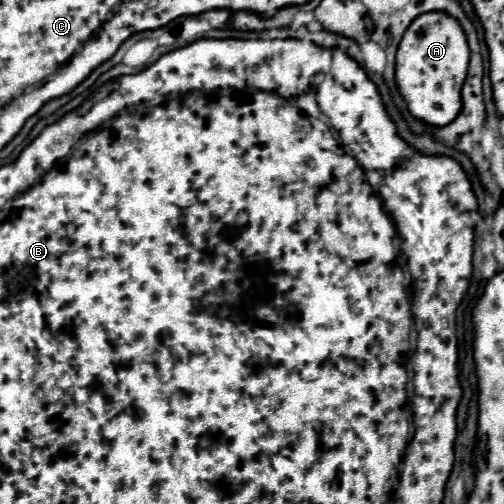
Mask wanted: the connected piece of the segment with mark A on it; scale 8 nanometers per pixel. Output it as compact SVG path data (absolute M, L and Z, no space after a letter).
M425 12L407 28L399 50L395 78L409 112L433 126L449 124L461 110L461 86L467 76L469 46L465 32L447 12Z

